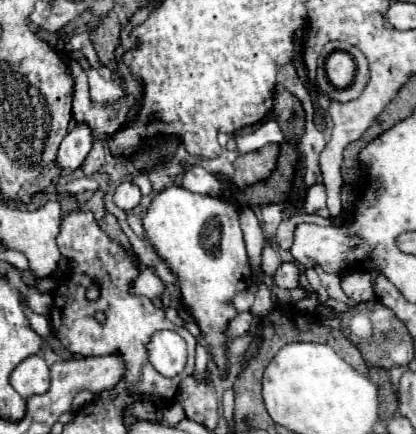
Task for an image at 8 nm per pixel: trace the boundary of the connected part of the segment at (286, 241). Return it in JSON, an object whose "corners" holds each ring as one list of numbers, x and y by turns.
{"corners":[[296,214,296,216,284,220,284,222,278,226,278,232,276,232,278,244,280,244,282,248,290,250,290,248,292,248,292,240,294,240,294,230,296,230,298,224,304,224,304,222,312,222,312,224,320,224,320,226,322,226,322,224,324,224,324,226,330,224,330,220,320,218,318,214]]}

